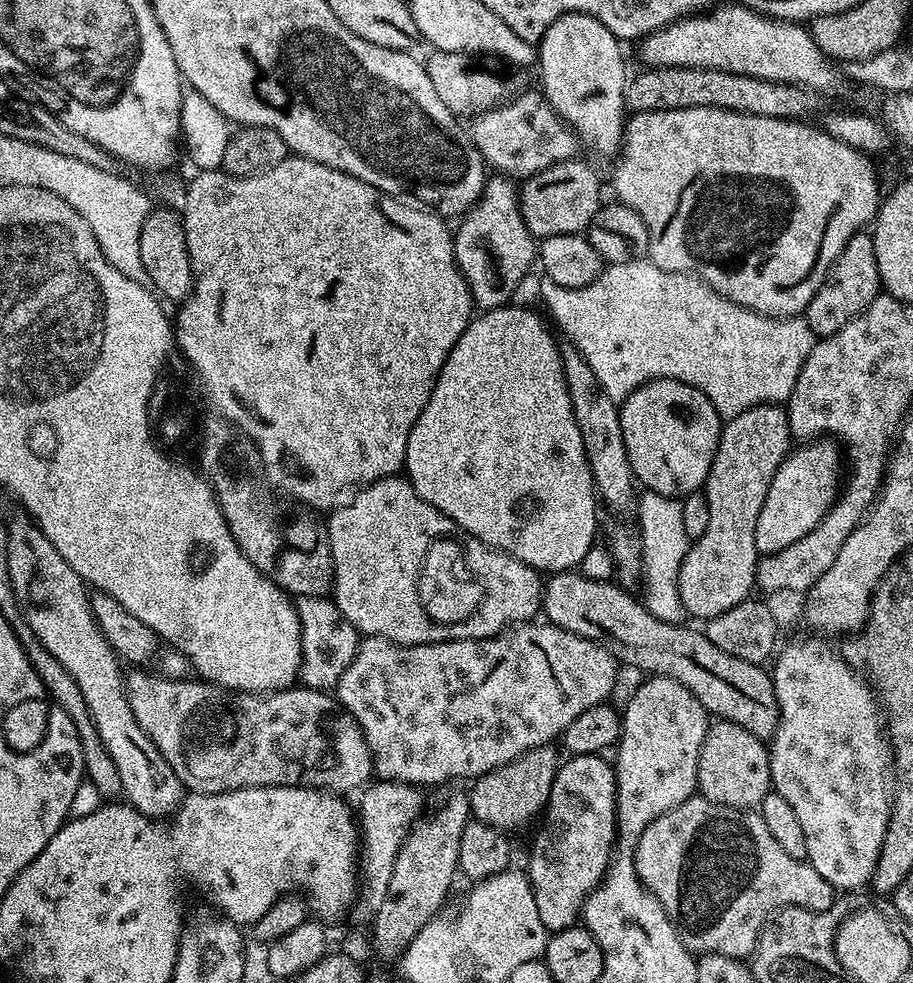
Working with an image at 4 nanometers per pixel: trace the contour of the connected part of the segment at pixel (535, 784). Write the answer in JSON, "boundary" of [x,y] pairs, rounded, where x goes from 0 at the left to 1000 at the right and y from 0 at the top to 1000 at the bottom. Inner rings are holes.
{"boundary":[[[595,757],[525,790],[518,797],[521,799],[517,806],[512,807],[516,829],[553,848],[576,841],[583,830],[590,831],[600,821],[602,800],[607,800],[609,785],[616,776],[614,766],[607,762],[605,757]]]}

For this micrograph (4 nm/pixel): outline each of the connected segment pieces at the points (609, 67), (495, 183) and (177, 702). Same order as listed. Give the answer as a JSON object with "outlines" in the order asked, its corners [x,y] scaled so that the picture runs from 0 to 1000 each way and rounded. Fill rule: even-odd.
{"outlines":[[[[625,12],[611,22],[607,22],[598,31],[589,46],[589,70],[591,69],[590,89],[597,102],[613,121],[631,135],[632,139],[648,155],[657,159],[674,160],[683,145],[686,129],[686,76],[683,77],[683,57],[679,54],[680,42],[676,41],[655,18],[643,16],[636,12]]],[[[547,177],[531,182],[525,203],[508,217],[503,228],[495,249],[499,270],[513,288],[518,310],[526,315],[553,312],[565,292],[573,287],[574,280],[589,264],[589,244],[574,224],[566,188],[558,180]]],[[[145,682],[138,688],[138,699],[140,701],[140,713],[142,722],[147,722],[147,730],[151,730],[151,737],[173,759],[177,771],[186,775],[186,783],[195,787],[197,797],[202,799],[207,807],[221,806],[223,808],[239,808],[251,806],[262,802],[348,802],[353,806],[367,806],[369,808],[382,808],[391,802],[398,803],[409,792],[410,782],[407,779],[407,768],[399,754],[396,743],[391,739],[388,731],[378,720],[372,719],[372,713],[367,707],[348,700],[335,700],[321,698],[311,700],[307,704],[281,706],[278,704],[252,704],[240,696],[229,696],[218,690],[181,690],[179,687],[165,688],[162,682]]]]}

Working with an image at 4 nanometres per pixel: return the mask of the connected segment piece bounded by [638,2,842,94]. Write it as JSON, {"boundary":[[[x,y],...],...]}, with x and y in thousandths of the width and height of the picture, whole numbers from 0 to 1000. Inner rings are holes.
{"boundary":[[[808,2],[783,7],[773,13],[750,17],[739,23],[706,37],[700,42],[701,57],[710,69],[781,69],[795,71],[800,75],[817,75],[821,79],[835,79],[843,83],[876,85],[880,90],[890,90],[894,94],[907,96],[922,82],[921,74],[915,64],[908,63],[900,51],[889,42],[888,32],[884,27],[866,20],[849,20],[847,16],[837,16],[821,10]]]}

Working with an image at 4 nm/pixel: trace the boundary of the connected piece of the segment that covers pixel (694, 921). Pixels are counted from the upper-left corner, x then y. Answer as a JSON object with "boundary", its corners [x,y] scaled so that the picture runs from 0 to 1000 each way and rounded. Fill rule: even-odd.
{"boundary":[[[760,808],[751,816],[747,816],[742,822],[735,822],[729,828],[725,828],[716,836],[712,836],[712,840],[708,840],[694,868],[694,878],[699,893],[723,920],[746,959],[759,970],[798,973],[804,977],[815,977],[823,974],[828,964],[828,955],[832,952],[832,947],[837,945],[838,940],[851,926],[882,924],[884,928],[903,928],[912,923],[913,917],[911,915],[918,911],[917,904],[912,903],[909,897],[905,897],[905,893],[900,893],[900,889],[896,889],[896,885],[892,885],[884,875],[865,873],[865,869],[861,869],[861,865],[857,865],[857,861],[852,861],[852,857],[843,848],[843,844],[839,844],[839,836],[835,836],[831,825],[793,822],[790,818],[778,816],[766,808]]]}

